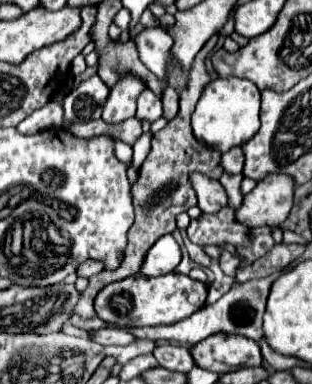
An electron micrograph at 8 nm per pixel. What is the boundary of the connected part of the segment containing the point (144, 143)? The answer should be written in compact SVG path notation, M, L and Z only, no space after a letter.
M151 132L143 133L134 144L132 157L133 166L141 167L141 164L143 164L151 149L152 136Z

